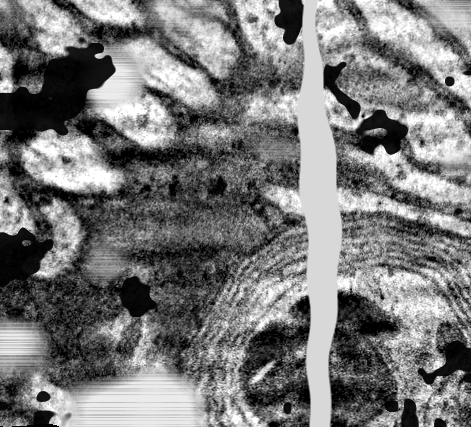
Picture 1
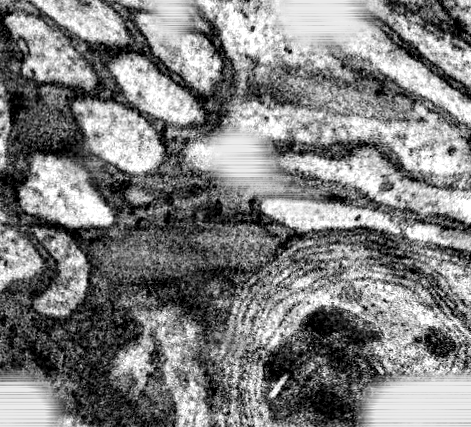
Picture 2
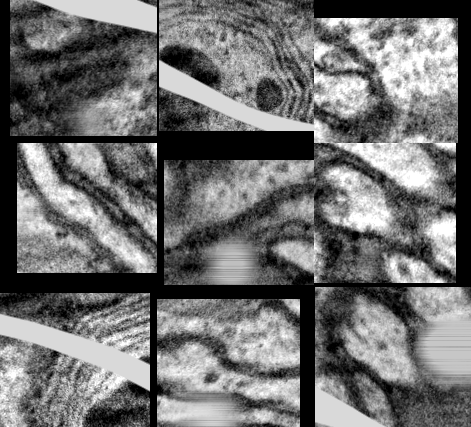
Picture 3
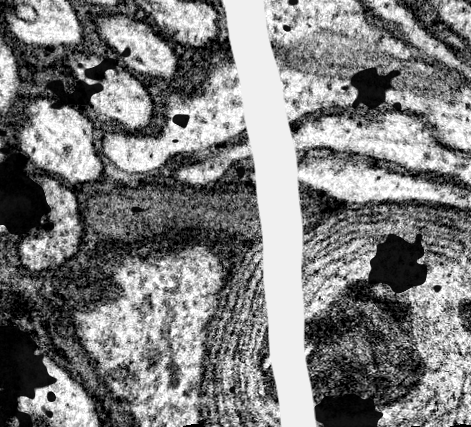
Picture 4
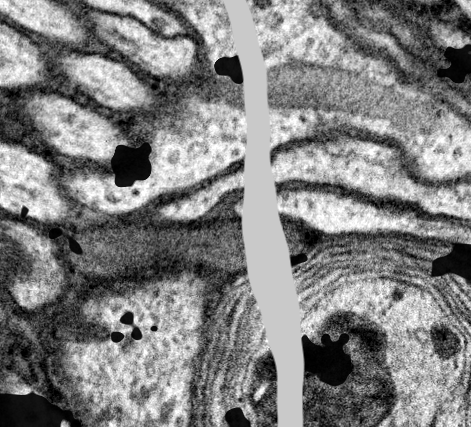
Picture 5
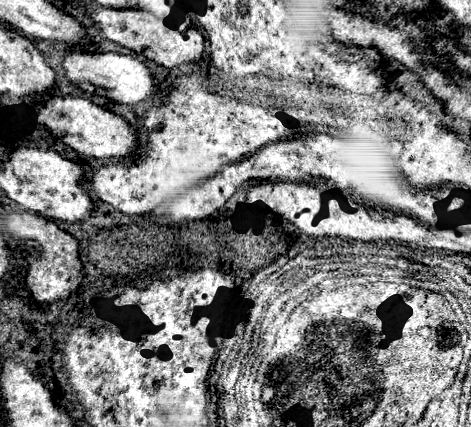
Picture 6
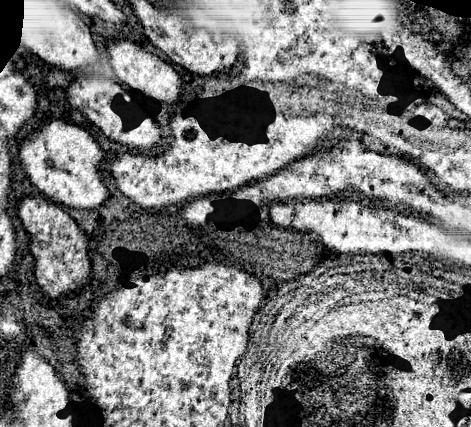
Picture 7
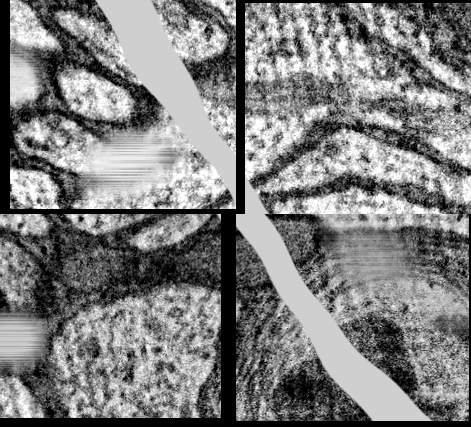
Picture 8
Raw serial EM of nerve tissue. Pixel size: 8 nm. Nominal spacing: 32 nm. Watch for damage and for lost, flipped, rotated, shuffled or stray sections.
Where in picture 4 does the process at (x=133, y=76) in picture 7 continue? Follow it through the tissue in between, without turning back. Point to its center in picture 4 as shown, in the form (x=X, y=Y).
(x=142, y=50)

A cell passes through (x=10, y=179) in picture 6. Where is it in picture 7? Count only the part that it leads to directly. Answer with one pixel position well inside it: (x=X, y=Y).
(x=66, y=162)

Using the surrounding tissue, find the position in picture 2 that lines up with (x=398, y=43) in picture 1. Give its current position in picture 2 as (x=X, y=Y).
(x=358, y=53)

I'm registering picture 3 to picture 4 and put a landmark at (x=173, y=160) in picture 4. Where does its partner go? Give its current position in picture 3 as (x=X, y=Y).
(x=196, y=238)

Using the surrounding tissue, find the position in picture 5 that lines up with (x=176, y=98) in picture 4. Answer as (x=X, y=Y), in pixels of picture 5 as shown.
(x=164, y=134)

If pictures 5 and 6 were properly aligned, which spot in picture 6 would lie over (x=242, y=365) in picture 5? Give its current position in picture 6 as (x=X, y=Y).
(x=253, y=365)

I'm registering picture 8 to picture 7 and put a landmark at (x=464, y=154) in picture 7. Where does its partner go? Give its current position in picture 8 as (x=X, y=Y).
(x=466, y=133)

